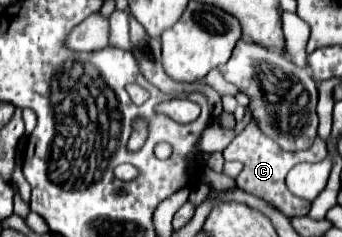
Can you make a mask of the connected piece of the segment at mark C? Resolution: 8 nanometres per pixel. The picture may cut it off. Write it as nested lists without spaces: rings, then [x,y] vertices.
[[[251,120],[247,124],[247,128],[237,136],[233,138],[233,142],[223,150],[223,158],[225,160],[239,160],[243,164],[243,170],[241,174],[237,176],[237,186],[249,194],[255,194],[257,198],[263,198],[265,202],[273,204],[275,208],[279,208],[279,212],[287,214],[287,216],[305,216],[310,210],[310,203],[291,194],[287,190],[287,184],[285,184],[285,176],[287,172],[299,164],[299,162],[319,162],[323,160],[323,142],[317,138],[315,144],[305,150],[305,152],[285,152],[281,150],[275,142],[271,142],[271,138],[267,138],[259,126]]]

